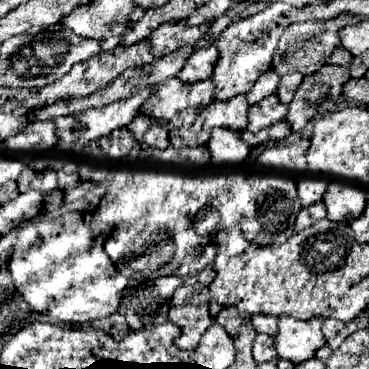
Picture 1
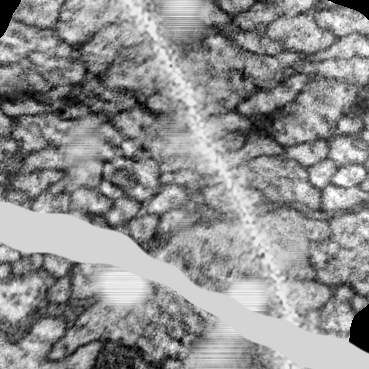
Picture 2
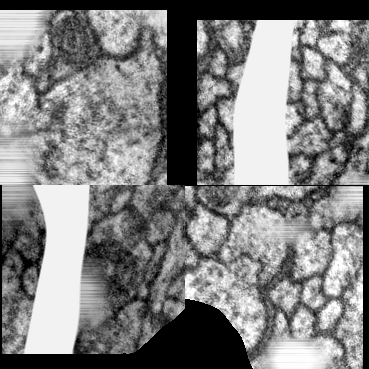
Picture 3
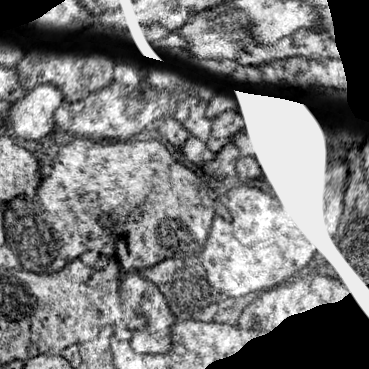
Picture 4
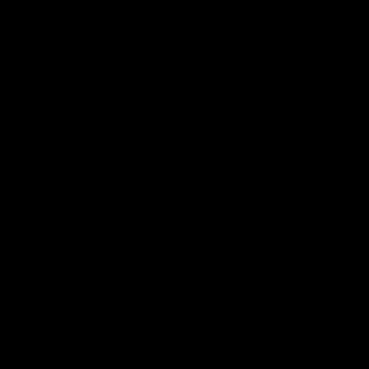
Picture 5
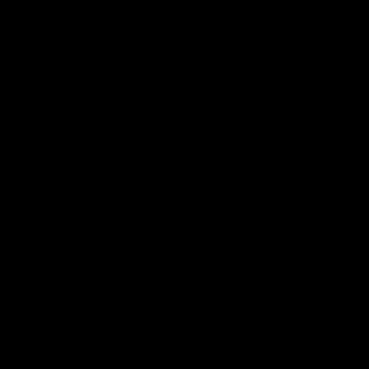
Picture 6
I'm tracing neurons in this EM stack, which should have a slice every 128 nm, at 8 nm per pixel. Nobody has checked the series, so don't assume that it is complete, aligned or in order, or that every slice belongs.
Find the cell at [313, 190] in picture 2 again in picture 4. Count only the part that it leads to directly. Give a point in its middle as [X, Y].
[31, 115]

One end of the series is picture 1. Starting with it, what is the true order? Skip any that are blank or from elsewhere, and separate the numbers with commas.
1, 4, 3, 2

